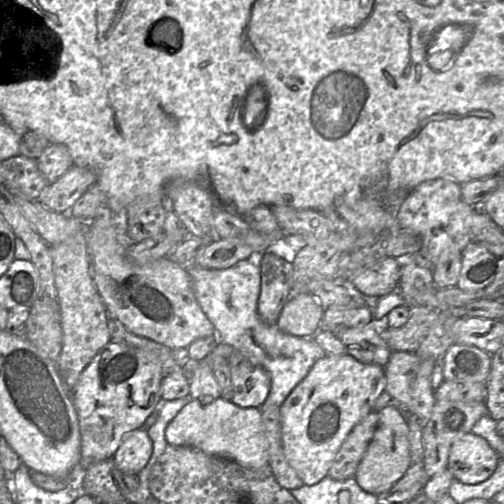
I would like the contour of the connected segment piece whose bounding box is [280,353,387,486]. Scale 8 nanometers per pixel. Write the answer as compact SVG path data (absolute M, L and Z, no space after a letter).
M346 353L327 354L319 359L306 377L297 384L280 406L282 444L289 465L296 471L304 485L312 486L329 473L332 462L350 431L371 411L376 399L386 391L385 367L358 361Z

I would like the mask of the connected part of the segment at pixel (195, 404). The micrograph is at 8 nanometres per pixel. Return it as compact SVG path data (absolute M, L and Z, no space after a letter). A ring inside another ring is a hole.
M222 397L210 403L192 399L168 424L165 439L168 445L194 447L208 455L233 460L245 468L269 466L268 441L260 408L240 407Z

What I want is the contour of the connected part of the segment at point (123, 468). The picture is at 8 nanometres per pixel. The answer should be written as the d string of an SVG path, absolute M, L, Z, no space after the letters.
M141 428L128 434L112 457L122 474L136 475L147 465L153 444L147 429Z

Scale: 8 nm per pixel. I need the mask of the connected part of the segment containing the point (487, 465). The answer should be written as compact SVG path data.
M472 432L459 435L450 447L447 469L465 484L487 480L497 468L499 454L488 441Z

